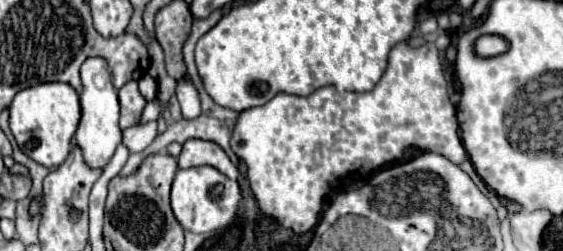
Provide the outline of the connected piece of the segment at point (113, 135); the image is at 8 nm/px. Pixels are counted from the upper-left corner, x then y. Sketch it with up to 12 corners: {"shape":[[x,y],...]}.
{"shape":[[103,58],[81,66],[85,164],[103,170],[121,142],[117,90]]}

